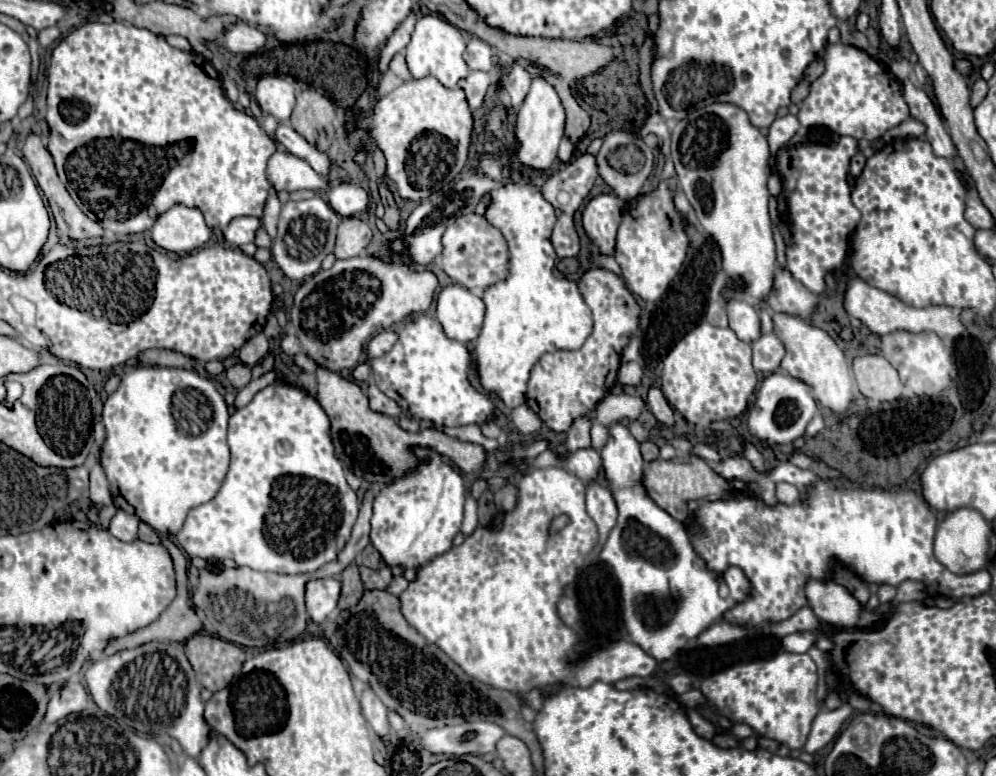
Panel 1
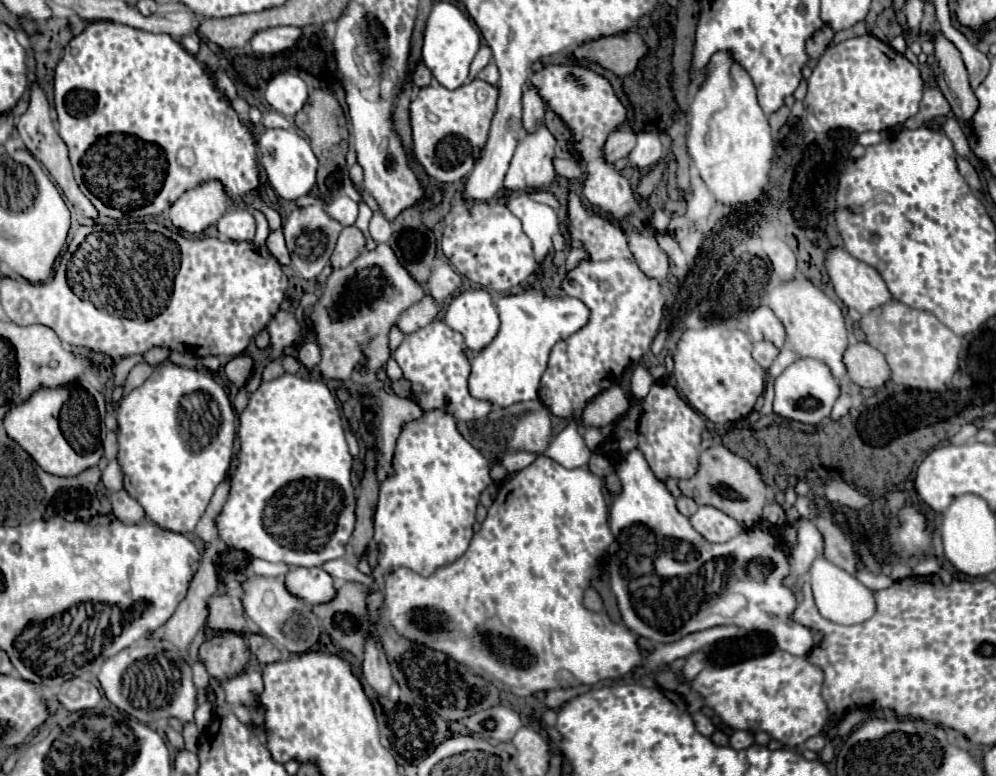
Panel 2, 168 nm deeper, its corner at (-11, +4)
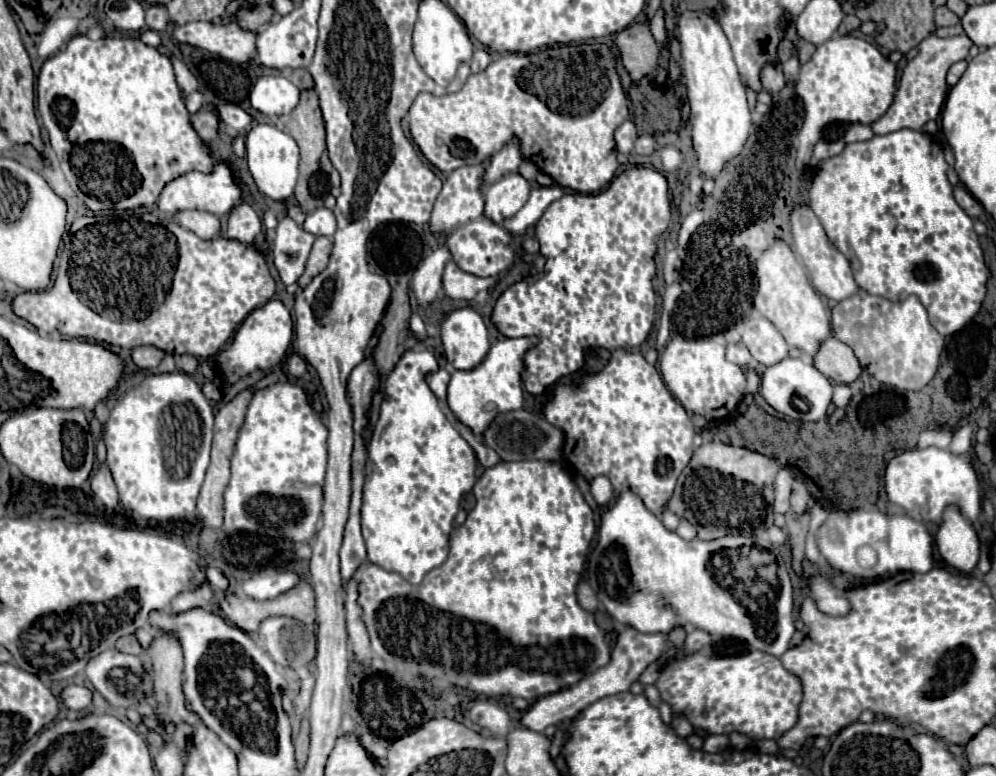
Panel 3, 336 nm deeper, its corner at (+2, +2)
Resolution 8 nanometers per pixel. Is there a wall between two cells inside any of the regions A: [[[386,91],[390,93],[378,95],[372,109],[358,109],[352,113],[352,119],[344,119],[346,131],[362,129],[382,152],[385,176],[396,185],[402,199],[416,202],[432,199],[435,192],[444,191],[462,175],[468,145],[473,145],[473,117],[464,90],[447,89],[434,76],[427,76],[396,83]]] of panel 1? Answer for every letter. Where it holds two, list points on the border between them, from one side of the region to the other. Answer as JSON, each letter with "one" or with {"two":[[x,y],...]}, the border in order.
{"A":"one"}

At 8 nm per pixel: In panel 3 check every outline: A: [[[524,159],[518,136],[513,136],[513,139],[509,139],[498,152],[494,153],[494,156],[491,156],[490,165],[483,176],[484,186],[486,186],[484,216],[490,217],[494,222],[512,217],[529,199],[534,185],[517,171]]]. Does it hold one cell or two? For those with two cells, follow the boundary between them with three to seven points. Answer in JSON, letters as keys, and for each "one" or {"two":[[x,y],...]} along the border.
{"A":{"two":[[516,170],[506,172],[486,187]]}}

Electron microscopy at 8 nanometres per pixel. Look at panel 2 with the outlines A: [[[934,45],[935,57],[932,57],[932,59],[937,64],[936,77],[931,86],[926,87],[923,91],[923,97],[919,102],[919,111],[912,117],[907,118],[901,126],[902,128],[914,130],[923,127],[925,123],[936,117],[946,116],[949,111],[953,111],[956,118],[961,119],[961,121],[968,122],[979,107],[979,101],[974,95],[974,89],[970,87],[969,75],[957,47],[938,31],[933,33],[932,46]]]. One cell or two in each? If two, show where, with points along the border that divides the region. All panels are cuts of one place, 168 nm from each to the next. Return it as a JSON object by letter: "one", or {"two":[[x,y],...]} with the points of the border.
{"A":{"two":[[937,77],[937,84],[952,110]]}}

